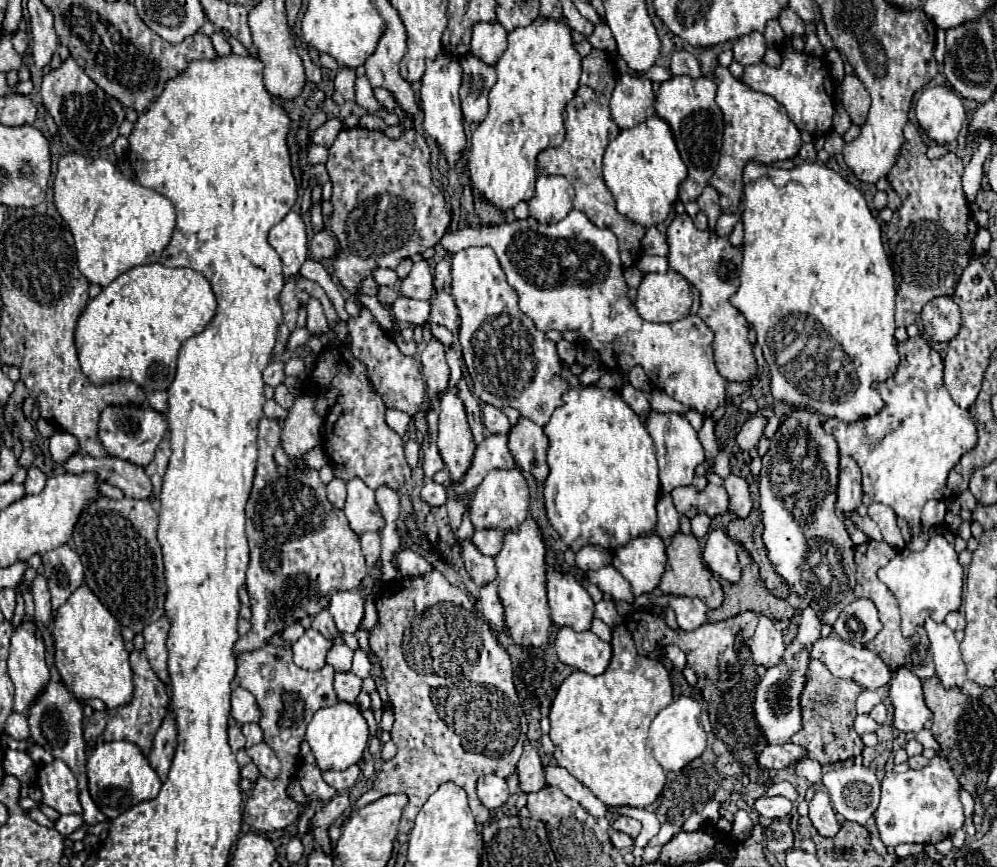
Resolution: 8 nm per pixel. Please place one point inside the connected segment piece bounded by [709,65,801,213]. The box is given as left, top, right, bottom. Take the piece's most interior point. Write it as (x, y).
(755, 126)

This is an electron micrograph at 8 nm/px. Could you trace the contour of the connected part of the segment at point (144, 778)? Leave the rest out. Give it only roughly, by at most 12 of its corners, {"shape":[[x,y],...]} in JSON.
{"shape":[[135,743],[87,759],[89,793],[107,819],[157,797],[161,781]]}

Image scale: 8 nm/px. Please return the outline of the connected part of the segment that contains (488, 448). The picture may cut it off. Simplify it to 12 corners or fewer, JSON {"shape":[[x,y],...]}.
{"shape":[[489,435],[449,497],[465,497],[493,469],[513,469],[507,435]]}

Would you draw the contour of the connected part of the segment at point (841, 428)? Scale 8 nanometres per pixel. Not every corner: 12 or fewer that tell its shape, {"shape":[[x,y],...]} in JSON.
{"shape":[[917,335],[873,387],[883,409],[827,419],[863,493],[921,533],[927,499],[977,443]]}

